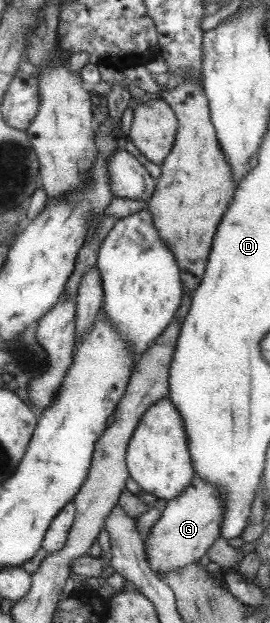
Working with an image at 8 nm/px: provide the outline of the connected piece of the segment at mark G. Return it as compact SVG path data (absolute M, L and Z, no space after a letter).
M194 478L178 497L165 503L158 521L143 537L145 560L158 579L162 580L165 573L198 562L214 541L219 539L225 505L221 503L217 490L216 485Z

